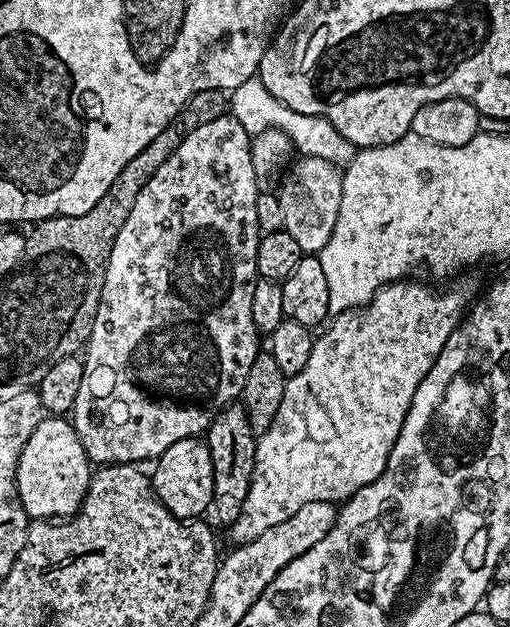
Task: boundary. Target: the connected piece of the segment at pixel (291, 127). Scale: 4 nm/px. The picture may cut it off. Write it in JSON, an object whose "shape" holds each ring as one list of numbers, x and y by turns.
{"shape":[[257,77,244,81,244,85,229,92,228,107,234,119,240,121,240,125,252,137,270,128,283,131,291,139,299,156,320,157,335,165,345,165,354,157,356,148,329,121,310,114,296,113,295,110,284,107,282,102,272,97,272,93,268,93,268,89,264,89,262,80]]}

